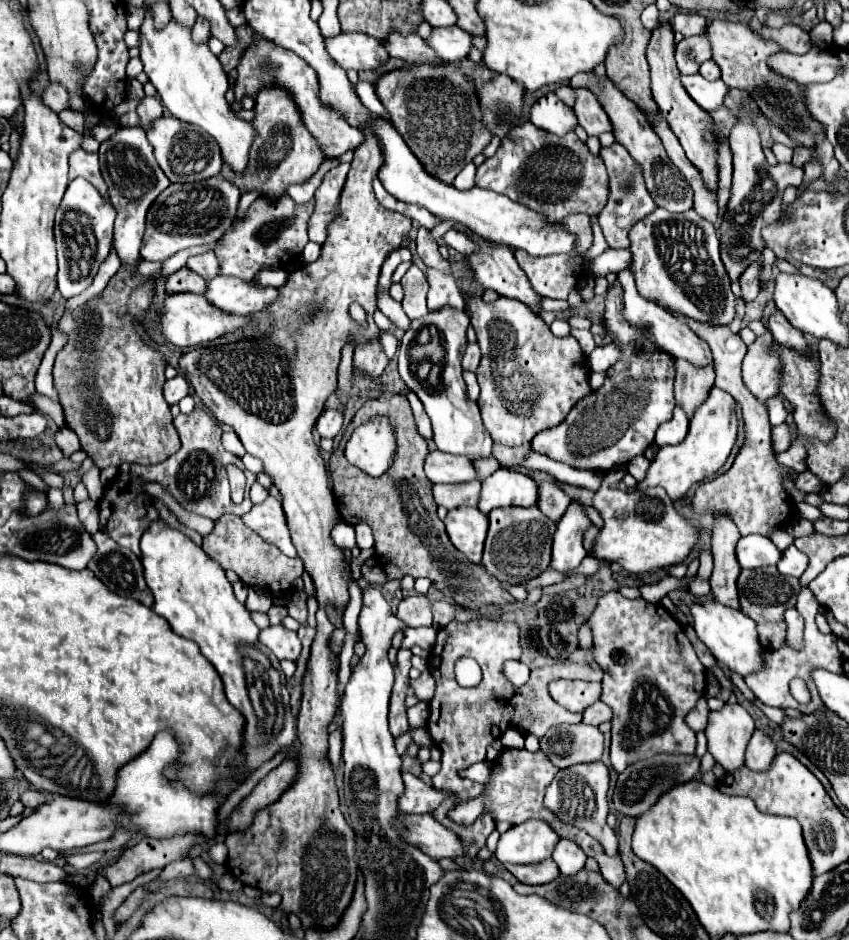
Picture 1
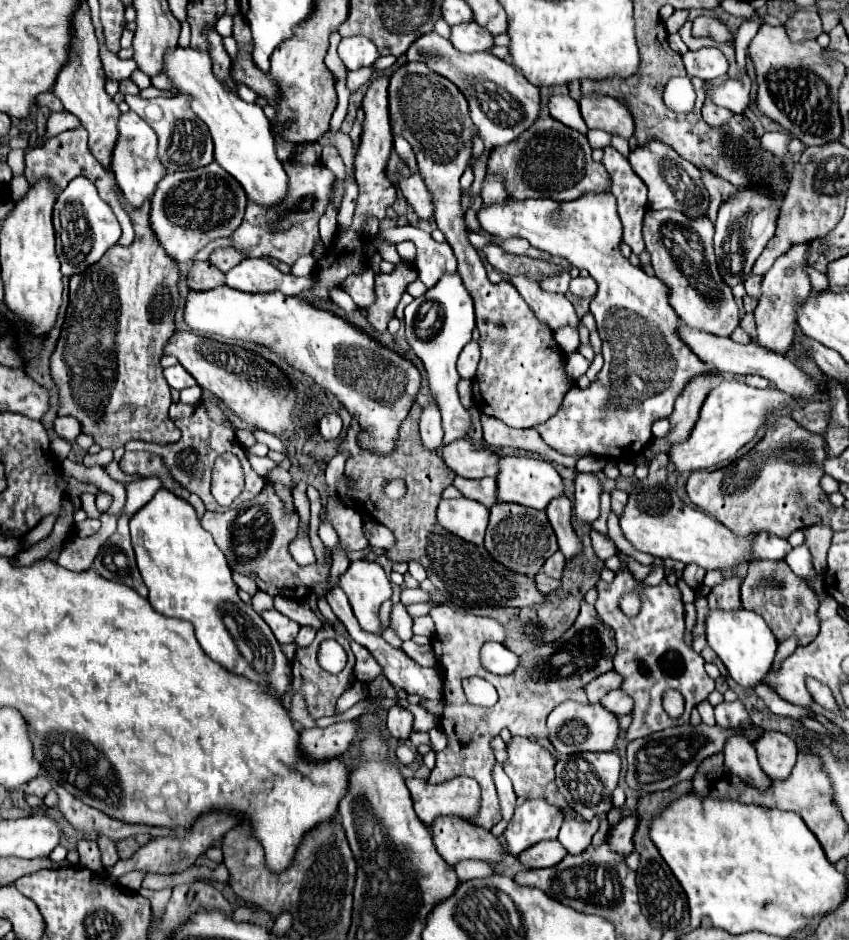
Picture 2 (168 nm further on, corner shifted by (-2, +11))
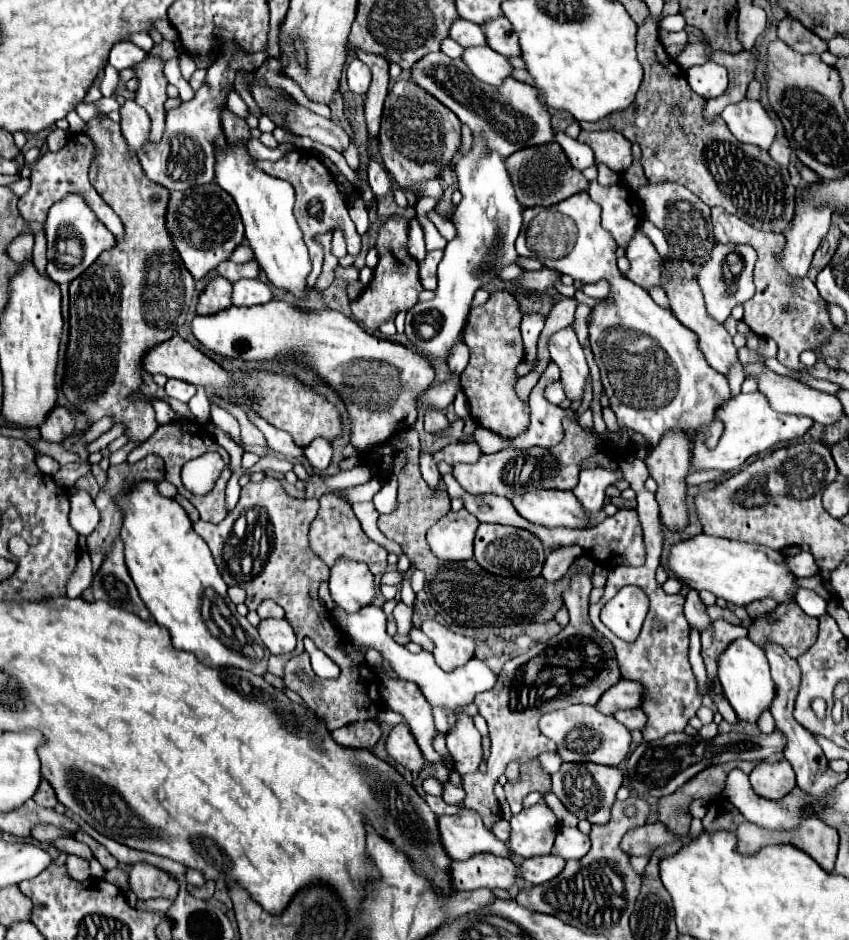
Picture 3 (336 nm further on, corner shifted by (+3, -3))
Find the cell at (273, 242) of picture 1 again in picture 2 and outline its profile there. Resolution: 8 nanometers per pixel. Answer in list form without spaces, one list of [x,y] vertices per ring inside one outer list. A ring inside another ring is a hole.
[[[284,161],[284,165],[290,179],[286,197],[272,207],[248,201],[242,225],[230,235],[232,247],[238,249],[244,257],[274,257],[288,265],[306,253],[312,253],[316,259],[322,257],[322,253],[314,253],[314,241],[318,237],[318,219],[326,211],[326,197],[334,175],[320,161],[312,165]]]

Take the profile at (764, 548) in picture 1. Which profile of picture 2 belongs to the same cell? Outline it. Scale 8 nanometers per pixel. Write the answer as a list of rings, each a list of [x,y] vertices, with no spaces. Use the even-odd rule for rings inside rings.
[[[754,533],[752,555],[758,559],[784,559],[790,551],[790,543],[772,533]]]

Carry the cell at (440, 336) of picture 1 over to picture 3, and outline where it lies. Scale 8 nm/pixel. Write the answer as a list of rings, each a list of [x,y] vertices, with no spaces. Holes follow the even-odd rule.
[[[473,135],[473,145],[469,153],[461,155],[455,165],[459,191],[463,195],[451,217],[457,235],[453,241],[447,243],[445,255],[439,263],[439,285],[435,289],[435,299],[417,303],[407,311],[405,319],[405,333],[411,345],[421,355],[429,355],[433,359],[447,359],[451,345],[461,339],[461,331],[465,329],[467,313],[475,291],[493,281],[499,269],[515,263],[519,257],[515,251],[515,239],[523,225],[523,207],[515,197],[511,177],[503,161],[505,159],[497,151],[487,149],[481,135]],[[421,325],[431,325],[435,329],[435,335],[423,339],[419,335]]]

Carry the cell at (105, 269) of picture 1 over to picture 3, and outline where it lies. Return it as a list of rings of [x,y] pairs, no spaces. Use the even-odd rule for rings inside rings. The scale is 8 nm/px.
[[[77,133],[71,135],[67,145],[57,151],[57,153],[43,153],[39,157],[39,161],[33,165],[31,169],[31,189],[19,199],[19,211],[27,221],[37,221],[37,223],[45,223],[47,219],[47,211],[51,209],[53,203],[61,201],[67,193],[77,193],[85,199],[85,203],[93,209],[93,213],[97,215],[97,219],[115,235],[115,237],[123,237],[123,225],[119,221],[119,217],[113,213],[111,207],[107,207],[107,203],[101,199],[101,195],[93,189],[93,185],[87,179],[91,161],[95,157],[95,145],[89,139],[89,135],[85,133]]]

